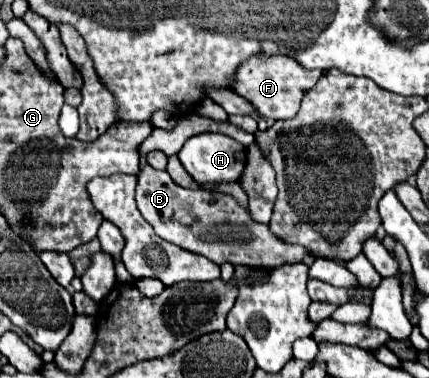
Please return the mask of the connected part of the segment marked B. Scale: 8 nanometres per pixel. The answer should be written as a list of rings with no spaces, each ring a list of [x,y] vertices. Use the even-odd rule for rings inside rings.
[[[145,167],[137,181],[137,207],[155,233],[185,251],[203,255],[217,265],[249,265],[259,269],[273,269],[287,263],[311,265],[317,255],[301,245],[289,245],[269,231],[267,225],[251,219],[249,211],[227,193],[213,193],[203,189],[183,189],[169,177],[167,171]]]

